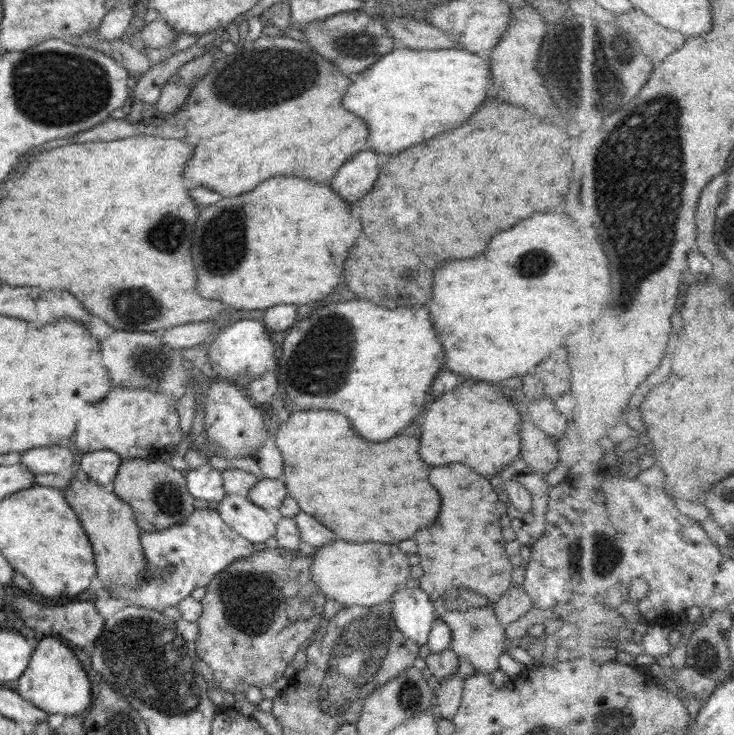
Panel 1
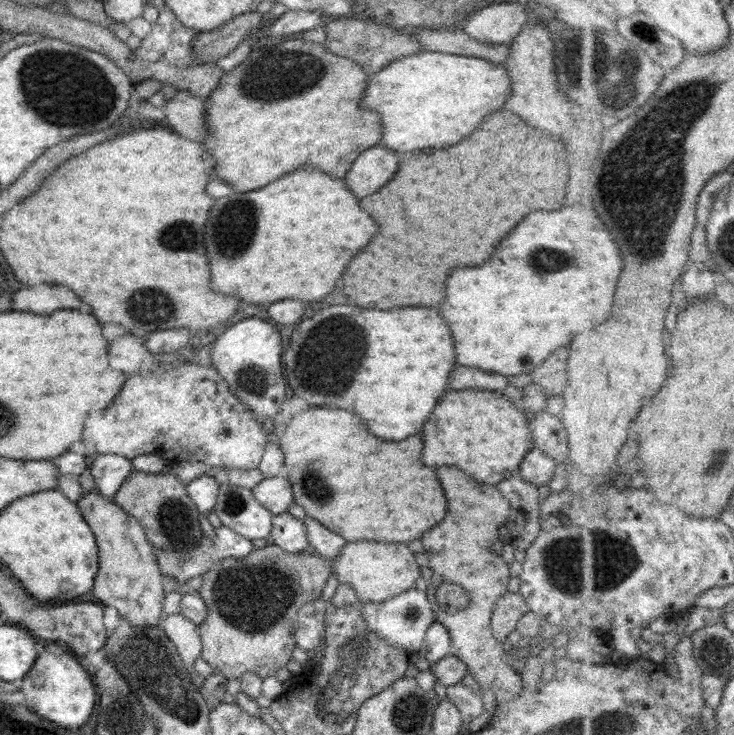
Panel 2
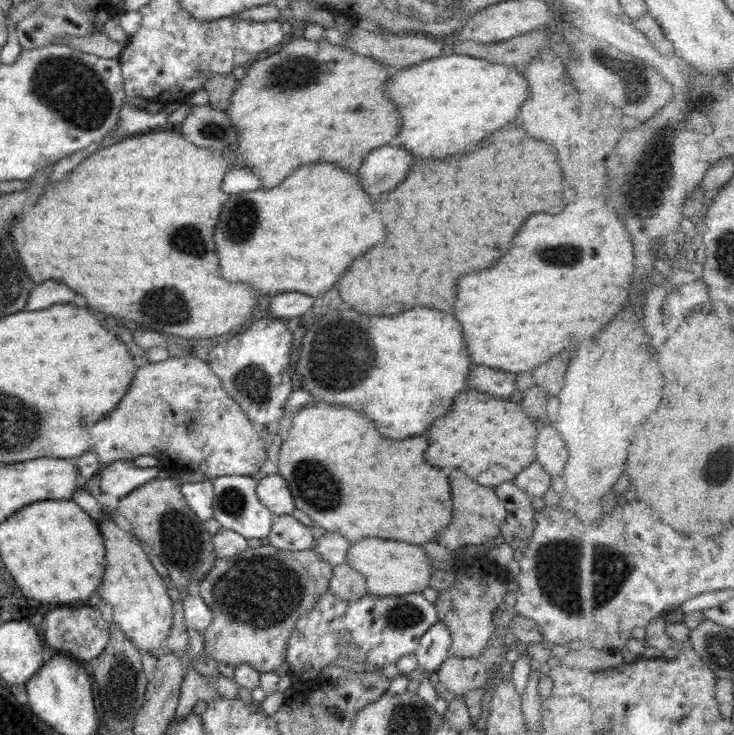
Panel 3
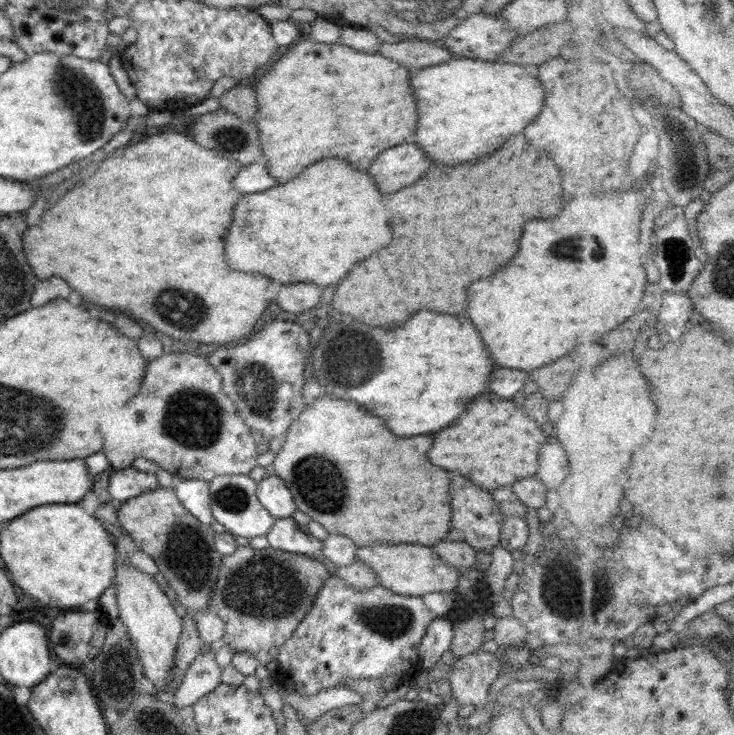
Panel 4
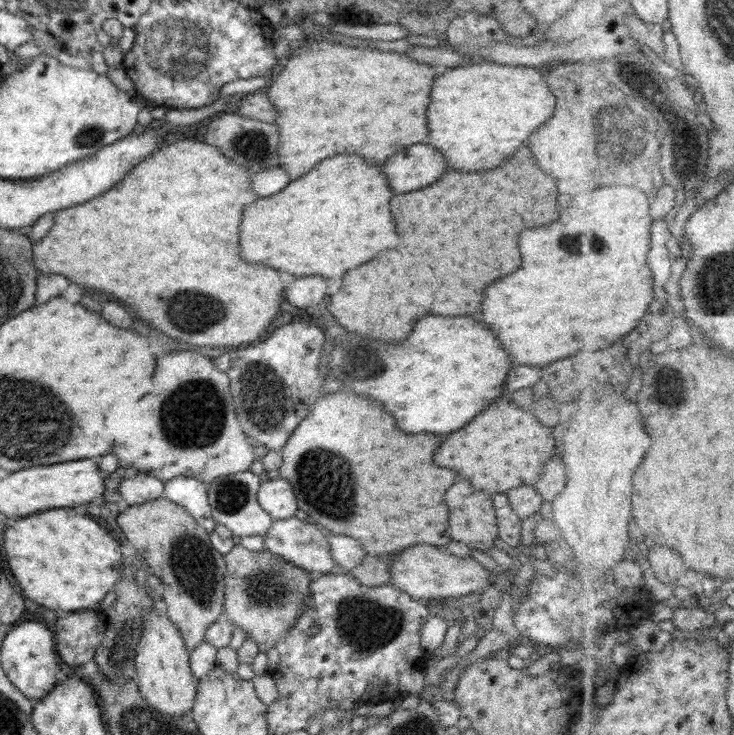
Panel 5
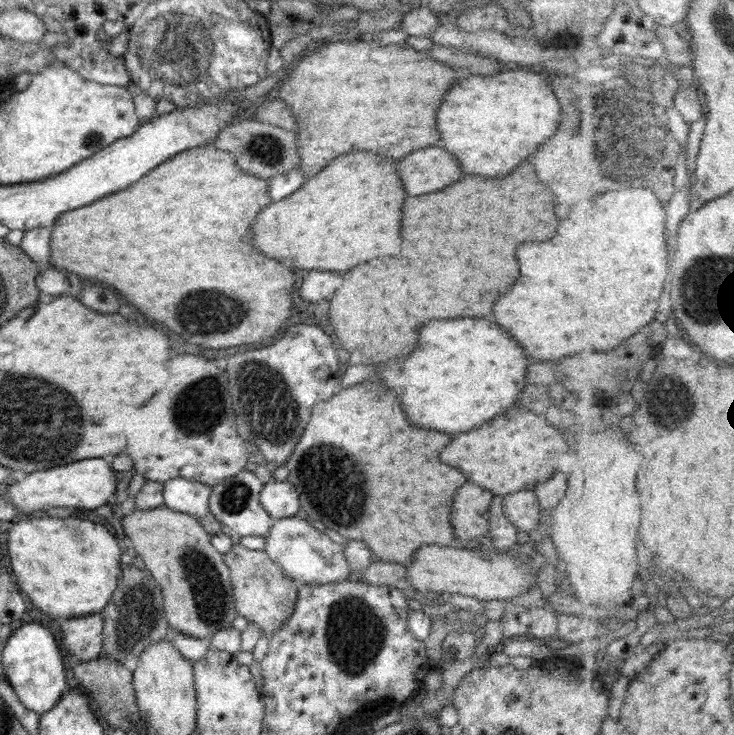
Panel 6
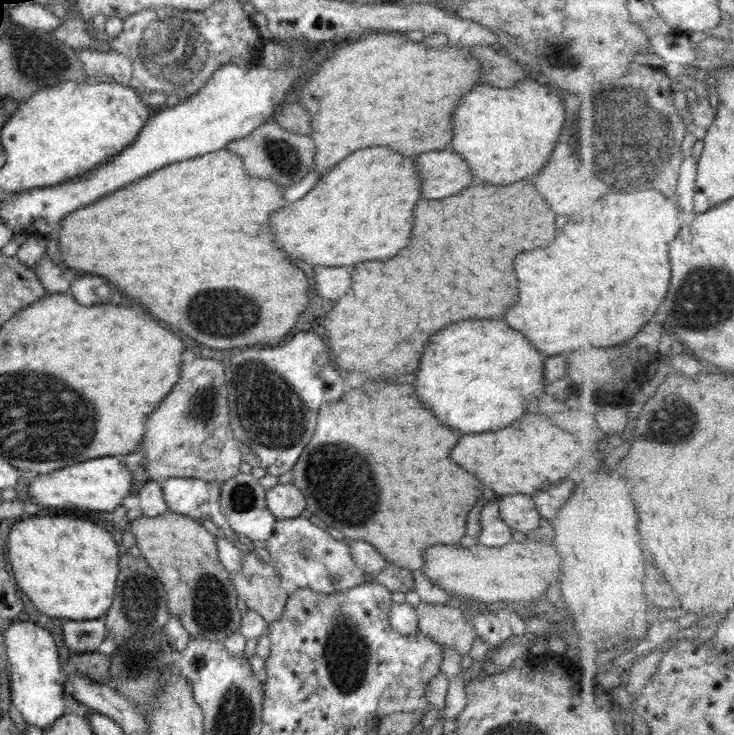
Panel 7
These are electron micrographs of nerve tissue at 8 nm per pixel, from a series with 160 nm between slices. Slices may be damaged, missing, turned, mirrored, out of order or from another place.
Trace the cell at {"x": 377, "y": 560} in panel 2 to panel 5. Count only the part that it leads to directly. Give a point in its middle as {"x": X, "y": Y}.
{"x": 422, "y": 572}

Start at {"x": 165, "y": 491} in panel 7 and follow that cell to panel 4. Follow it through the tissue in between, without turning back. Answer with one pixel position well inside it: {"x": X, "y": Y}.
{"x": 194, "y": 494}

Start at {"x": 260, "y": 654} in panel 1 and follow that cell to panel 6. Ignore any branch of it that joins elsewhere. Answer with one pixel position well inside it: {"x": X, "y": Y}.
{"x": 263, "y": 597}

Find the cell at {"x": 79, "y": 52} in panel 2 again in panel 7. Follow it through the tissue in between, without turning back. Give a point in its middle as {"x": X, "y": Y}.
{"x": 65, "y": 130}

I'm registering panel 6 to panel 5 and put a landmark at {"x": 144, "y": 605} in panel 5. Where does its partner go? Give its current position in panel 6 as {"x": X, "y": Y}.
{"x": 144, "y": 605}

